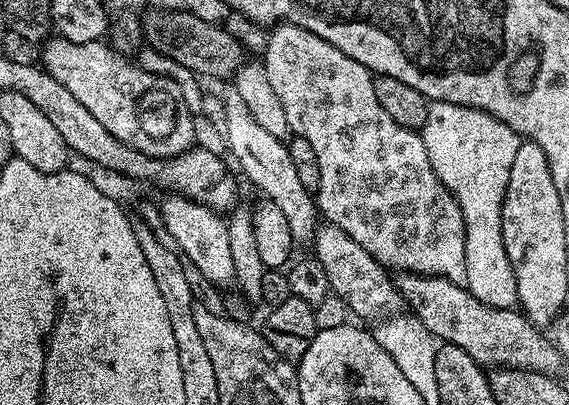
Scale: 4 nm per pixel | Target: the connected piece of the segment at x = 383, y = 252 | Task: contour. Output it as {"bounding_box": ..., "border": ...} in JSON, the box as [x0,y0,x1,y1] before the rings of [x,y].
{"bounding_box":[262,22,467,285],"border":[[[281,22],[269,32],[272,33],[268,36],[268,45],[264,48],[262,63],[266,75],[270,77],[270,86],[274,86],[278,99],[282,101],[289,133],[292,136],[306,138],[306,142],[310,142],[310,146],[314,146],[314,154],[318,158],[318,174],[320,175],[320,185],[314,194],[319,215],[327,223],[346,230],[346,234],[350,234],[350,238],[354,238],[354,242],[358,242],[358,246],[362,246],[362,250],[366,250],[379,264],[383,264],[389,270],[399,270],[401,273],[415,272],[418,275],[426,276],[441,276],[449,279],[450,282],[463,285],[467,281],[467,274],[466,238],[464,237],[462,210],[450,194],[450,190],[446,190],[446,186],[438,178],[438,174],[434,174],[434,166],[430,166],[430,154],[426,154],[423,135],[419,131],[406,126],[398,126],[398,122],[394,122],[394,118],[390,118],[390,114],[386,114],[386,109],[378,103],[378,97],[374,94],[374,74],[369,68],[362,66],[362,62],[354,62],[354,58],[342,54],[342,50],[330,46],[330,42],[318,38],[318,34],[300,28],[296,24]]]}

